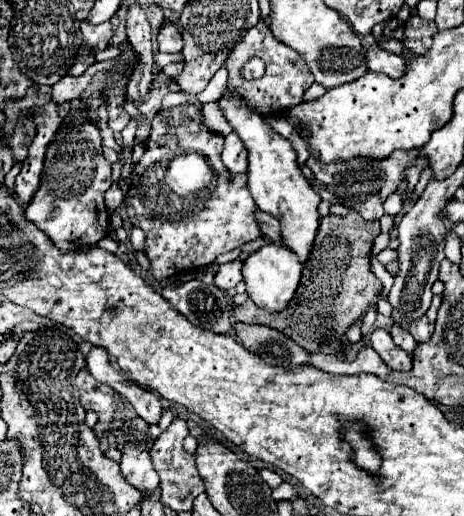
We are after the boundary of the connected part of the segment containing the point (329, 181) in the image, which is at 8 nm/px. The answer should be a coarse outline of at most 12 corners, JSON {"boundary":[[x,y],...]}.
{"boundary":[[417,150],[385,160],[353,158],[307,166],[339,204],[365,220],[405,178]]}

